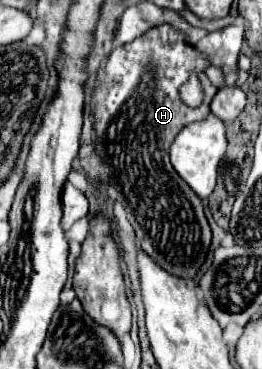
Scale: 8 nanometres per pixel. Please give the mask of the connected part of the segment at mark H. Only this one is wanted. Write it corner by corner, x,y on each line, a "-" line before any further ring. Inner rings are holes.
160,24
138,36
136,40
122,44
114,48
108,56
106,66
98,72
98,82
112,82
112,90
108,90
104,96
108,96
108,102
94,102
94,132
96,132
96,142
94,148
98,150
102,164
104,164
104,176
116,194
116,200
124,206
126,216
130,224
136,230
136,236
140,240
142,250
166,272
178,276
178,278
194,278
200,266
204,264
210,242
212,242
212,232
208,226
208,220
204,216
204,206
202,200
190,186
176,174
176,170
170,164
168,150
170,144
174,142
176,134
188,124
196,120
204,120
210,114
210,102
216,94
216,88
204,74
208,68
208,60
194,48
194,44
188,42
186,34
180,32
174,26
-
150,72
150,78
144,78
144,74
-
196,72
202,90
204,90
204,102
198,108
188,108
178,94
178,88
188,80
188,76

